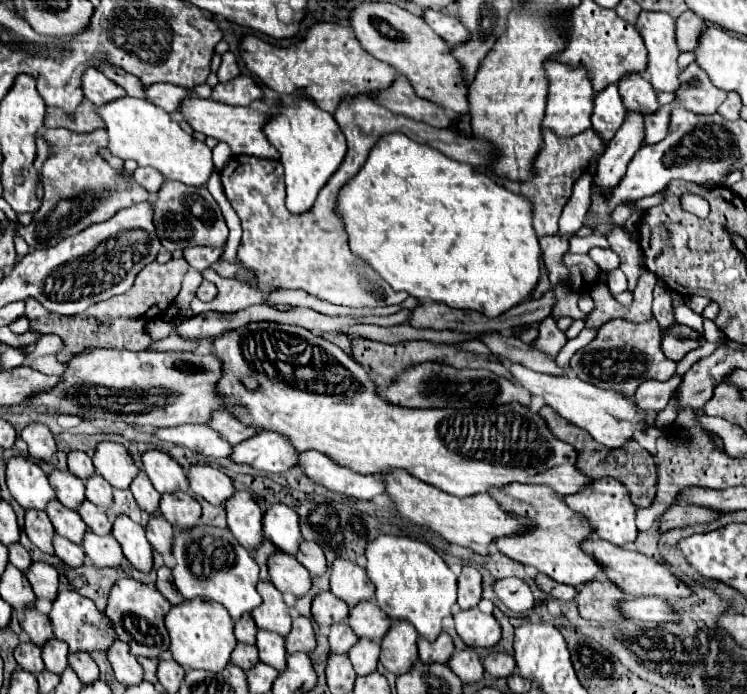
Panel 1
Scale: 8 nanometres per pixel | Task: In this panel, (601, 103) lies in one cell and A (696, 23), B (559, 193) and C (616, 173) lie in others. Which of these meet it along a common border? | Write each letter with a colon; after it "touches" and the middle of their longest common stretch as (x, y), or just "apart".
A: apart
B: touches (599, 135)
C: touches (619, 127)

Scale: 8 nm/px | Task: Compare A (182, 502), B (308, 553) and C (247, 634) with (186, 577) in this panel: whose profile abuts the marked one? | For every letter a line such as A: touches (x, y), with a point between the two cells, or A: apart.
A: touches (187, 529)
B: apart
C: touches (243, 615)

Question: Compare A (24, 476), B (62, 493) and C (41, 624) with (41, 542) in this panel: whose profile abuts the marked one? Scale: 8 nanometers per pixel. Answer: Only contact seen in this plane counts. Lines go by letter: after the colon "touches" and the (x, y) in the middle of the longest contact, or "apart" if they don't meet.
A: touches (36, 509)
B: apart
C: apart

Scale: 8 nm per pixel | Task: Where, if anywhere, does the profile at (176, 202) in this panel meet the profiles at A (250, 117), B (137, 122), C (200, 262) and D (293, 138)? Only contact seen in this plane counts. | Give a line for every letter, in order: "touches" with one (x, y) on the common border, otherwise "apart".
A: apart
B: touches (185, 183)
C: touches (203, 246)
D: apart

